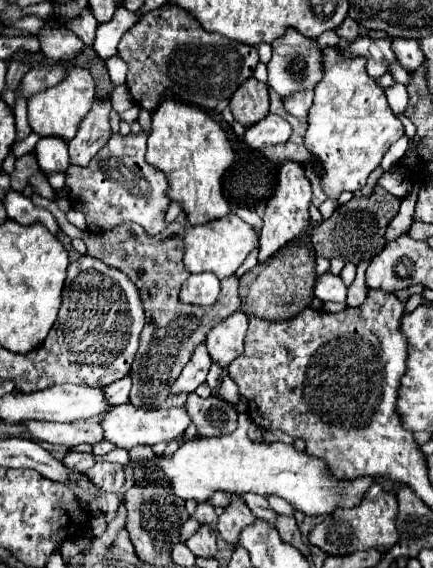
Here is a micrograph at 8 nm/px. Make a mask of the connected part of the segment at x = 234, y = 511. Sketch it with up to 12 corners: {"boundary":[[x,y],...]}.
{"boundary":[[239,494],[219,516],[217,532],[233,546],[255,516]]}

